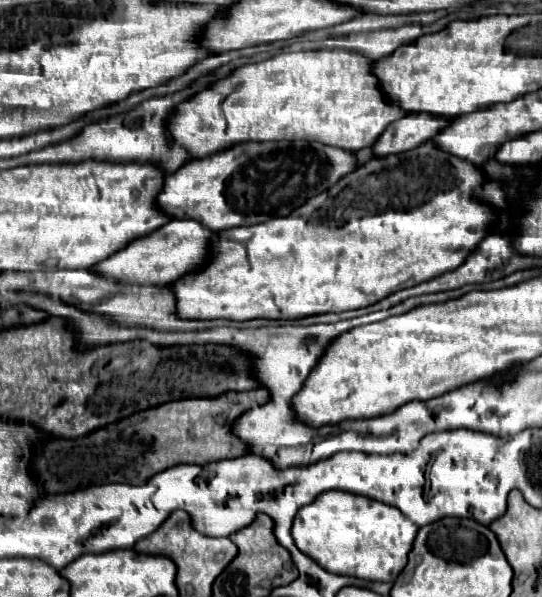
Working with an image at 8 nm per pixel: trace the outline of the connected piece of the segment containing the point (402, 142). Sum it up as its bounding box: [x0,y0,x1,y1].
[373,113,449,157]

